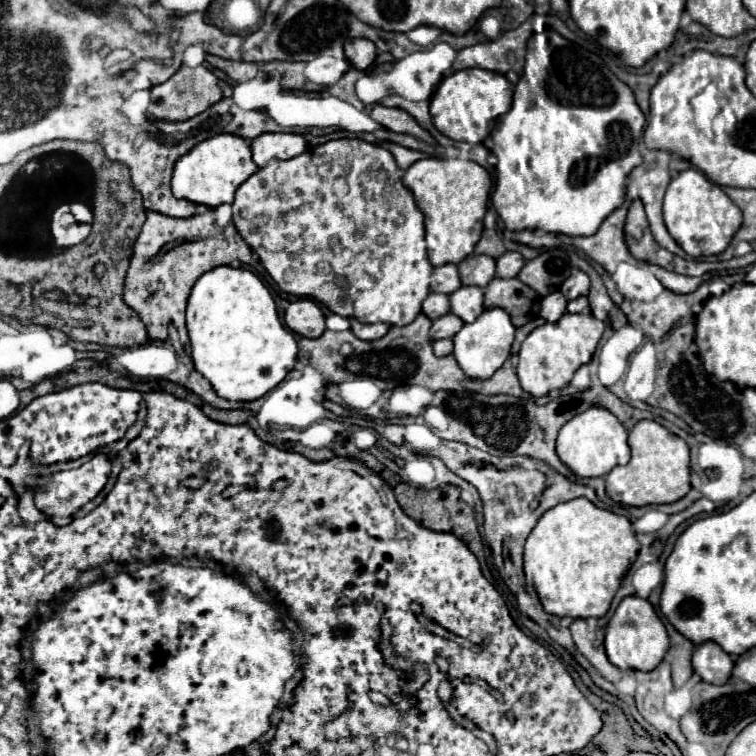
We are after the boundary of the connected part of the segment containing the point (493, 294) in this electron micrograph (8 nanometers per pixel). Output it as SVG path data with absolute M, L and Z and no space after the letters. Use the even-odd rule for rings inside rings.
M495 277L485 287L485 309L501 307L511 315L515 327L525 325L539 313L541 297L519 279Z

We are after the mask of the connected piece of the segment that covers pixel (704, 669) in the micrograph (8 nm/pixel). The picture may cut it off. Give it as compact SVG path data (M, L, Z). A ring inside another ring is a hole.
M705 641L693 653L693 669L703 681L723 685L731 677L733 659L717 643Z

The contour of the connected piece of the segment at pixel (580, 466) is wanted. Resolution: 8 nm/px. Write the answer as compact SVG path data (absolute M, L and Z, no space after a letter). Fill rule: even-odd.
M589 407L561 427L557 437L557 455L577 477L603 477L615 465L627 465L631 457L625 427L603 407Z

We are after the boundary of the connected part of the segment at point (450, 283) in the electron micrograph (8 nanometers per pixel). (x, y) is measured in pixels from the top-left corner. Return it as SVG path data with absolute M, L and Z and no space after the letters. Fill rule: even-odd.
M441 265L441 267L435 267L433 269L433 275L431 275L431 291L435 293L453 293L461 287L461 279L459 279L459 273L457 273L457 265Z

